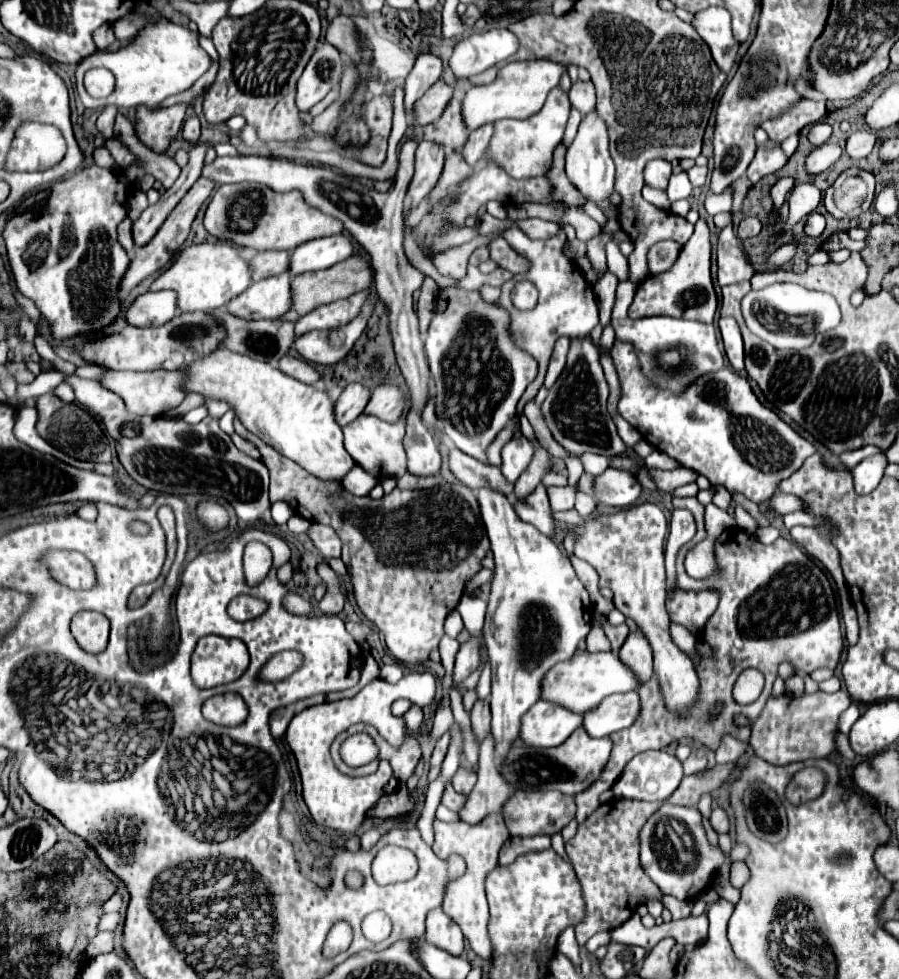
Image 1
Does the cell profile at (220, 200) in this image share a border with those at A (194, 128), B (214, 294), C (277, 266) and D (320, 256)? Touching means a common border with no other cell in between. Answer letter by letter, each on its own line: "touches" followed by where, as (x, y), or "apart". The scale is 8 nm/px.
A: apart
B: touches (231, 242)
C: touches (273, 249)
D: touches (315, 238)

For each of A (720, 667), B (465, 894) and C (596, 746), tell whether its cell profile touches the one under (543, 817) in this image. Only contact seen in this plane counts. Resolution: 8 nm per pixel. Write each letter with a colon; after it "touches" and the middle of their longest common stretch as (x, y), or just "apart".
A: touches (576, 806)
B: touches (505, 824)
C: touches (546, 789)

